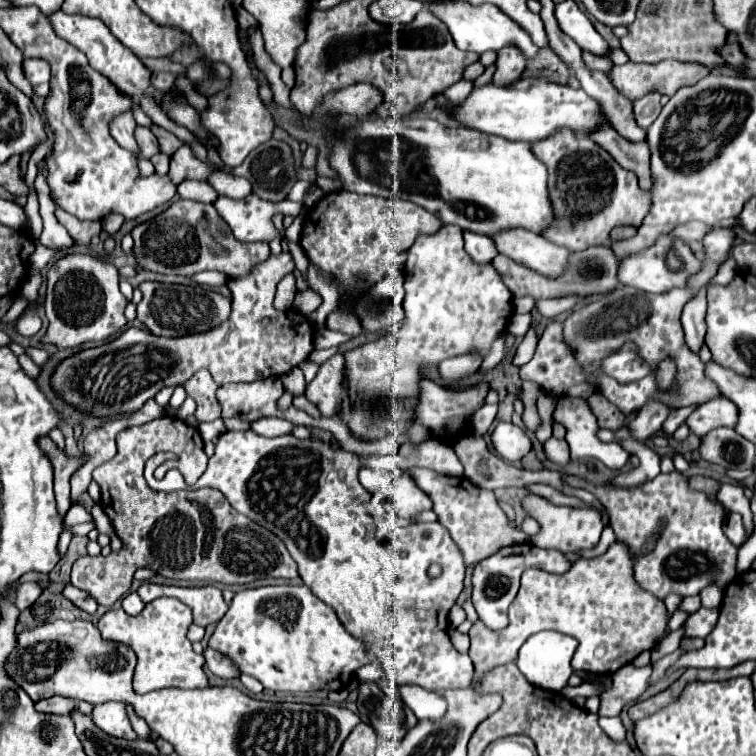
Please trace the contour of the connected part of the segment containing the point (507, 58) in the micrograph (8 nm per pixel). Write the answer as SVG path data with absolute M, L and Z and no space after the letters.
M507 46L499 52L495 66L497 66L497 70L493 74L491 84L507 86L521 78L523 70L525 70L525 58L523 58L521 50L517 50L515 46Z

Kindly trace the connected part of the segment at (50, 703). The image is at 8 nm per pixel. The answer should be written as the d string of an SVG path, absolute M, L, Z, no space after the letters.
M53 696L53 698L43 698L41 702L35 704L35 710L39 712L53 712L53 714L69 714L75 708L75 700Z

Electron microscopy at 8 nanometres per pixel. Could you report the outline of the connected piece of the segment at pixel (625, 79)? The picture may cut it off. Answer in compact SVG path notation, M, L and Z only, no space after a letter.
M665 60L659 64L637 64L627 62L623 66L611 68L613 84L629 98L637 100L645 94L657 90L661 94L675 94L681 86L691 86L705 78L709 68L691 62Z

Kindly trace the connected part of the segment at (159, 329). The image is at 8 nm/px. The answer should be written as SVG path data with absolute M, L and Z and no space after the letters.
M143 282L141 286L143 300L137 304L137 318L159 336L179 338L185 334L197 334L211 328L217 328L231 314L231 302L211 290L201 286L183 286L183 284L161 284L161 282Z

